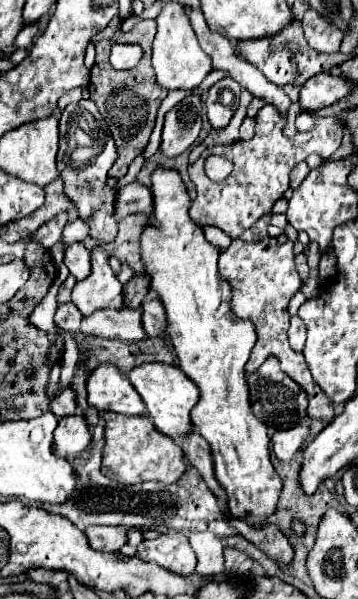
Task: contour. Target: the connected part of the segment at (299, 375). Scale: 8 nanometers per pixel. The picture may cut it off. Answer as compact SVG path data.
M241 239L231 241L231 247L221 253L219 257L219 277L225 279L231 285L231 311L237 317L249 319L255 325L257 331L257 343L251 351L251 357L245 365L247 373L253 373L259 369L259 365L269 357L275 355L281 361L283 371L293 377L309 395L309 409L307 415L311 419L329 423L335 417L331 399L319 389L319 385L313 381L311 371L303 359L303 353L297 353L291 349L287 339L289 329L289 311L287 305L291 297L301 289L303 281L295 267L295 255L293 255L293 241L285 241L283 245L277 243L277 239L261 239L257 243L247 243Z

